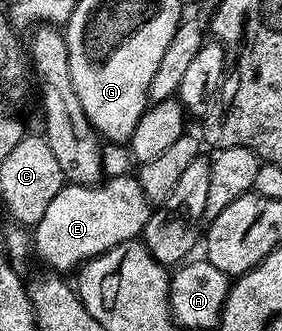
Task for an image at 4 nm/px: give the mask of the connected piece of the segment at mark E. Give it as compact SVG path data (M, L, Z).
M119 175L116 179L109 179L93 187L82 187L76 183L64 185L57 197L53 197L49 209L45 209L45 217L41 217L41 221L33 228L33 251L36 256L39 254L40 261L47 266L44 268L55 273L74 272L88 259L113 249L118 243L128 243L130 239L142 236L143 227L147 224L153 207L148 203L138 178L131 176L130 179L127 175Z

